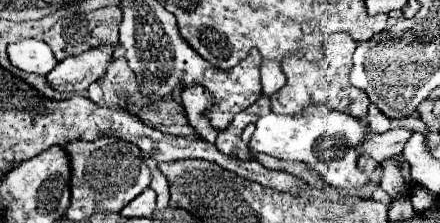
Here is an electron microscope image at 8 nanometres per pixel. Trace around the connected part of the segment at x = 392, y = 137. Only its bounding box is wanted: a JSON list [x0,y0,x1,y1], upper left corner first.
[358,127,412,163]

